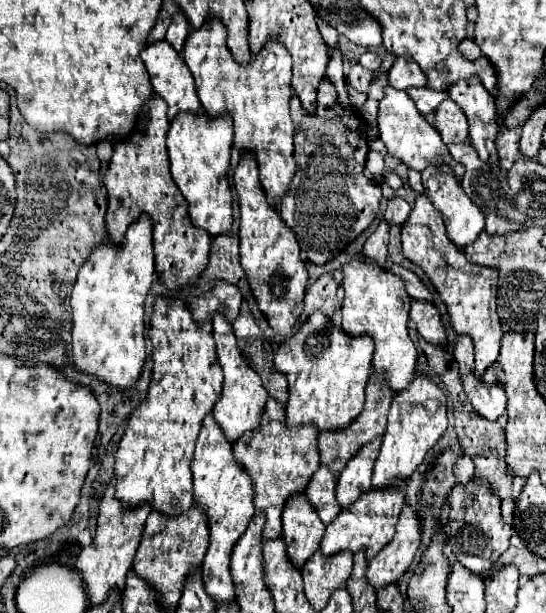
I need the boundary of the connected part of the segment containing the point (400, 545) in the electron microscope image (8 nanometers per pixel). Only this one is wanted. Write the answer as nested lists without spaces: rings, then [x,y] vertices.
[[[404,506],[400,520],[396,524],[396,536],[380,550],[376,558],[370,560],[366,578],[374,588],[382,588],[386,584],[398,582],[400,574],[404,574],[412,558],[422,542],[422,520],[416,516],[412,506]]]

